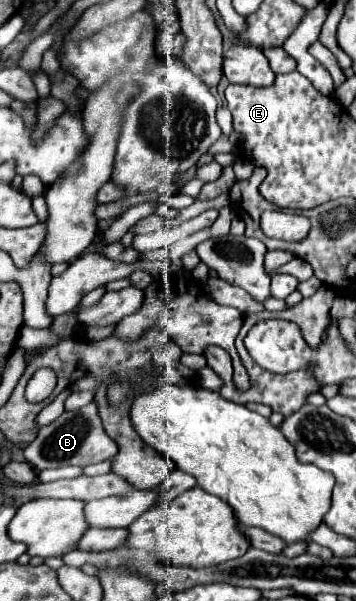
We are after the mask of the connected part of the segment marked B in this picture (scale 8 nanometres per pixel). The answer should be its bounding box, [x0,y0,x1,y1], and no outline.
[23,405,117,469]

